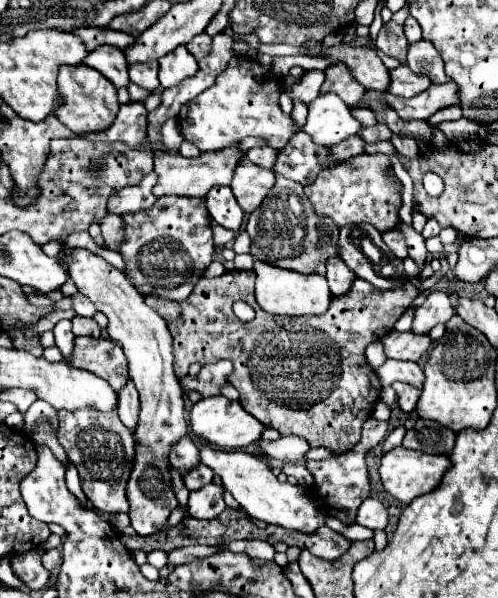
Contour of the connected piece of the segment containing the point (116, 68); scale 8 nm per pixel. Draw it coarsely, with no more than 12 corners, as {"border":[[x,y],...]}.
{"border":[[116,46],[88,52],[84,64],[116,88],[128,86],[128,64]]}

